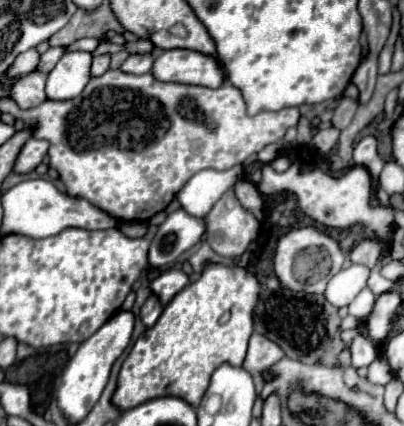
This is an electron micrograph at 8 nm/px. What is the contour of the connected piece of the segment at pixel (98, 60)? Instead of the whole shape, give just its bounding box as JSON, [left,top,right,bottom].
[90,55,110,77]

